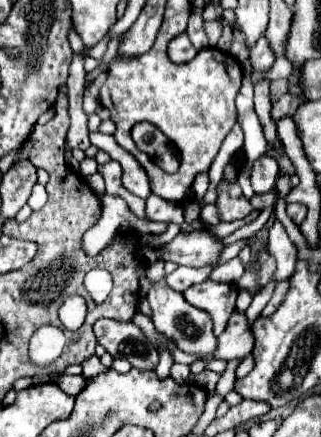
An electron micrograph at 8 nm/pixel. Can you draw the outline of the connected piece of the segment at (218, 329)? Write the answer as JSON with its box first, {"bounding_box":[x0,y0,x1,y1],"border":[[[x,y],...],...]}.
{"bounding_box":[185,282,239,336],"border":[[[201,282],[185,290],[185,300],[195,308],[205,310],[213,318],[215,334],[219,336],[225,330],[231,312],[235,310],[237,292],[239,288],[235,284]]]}

